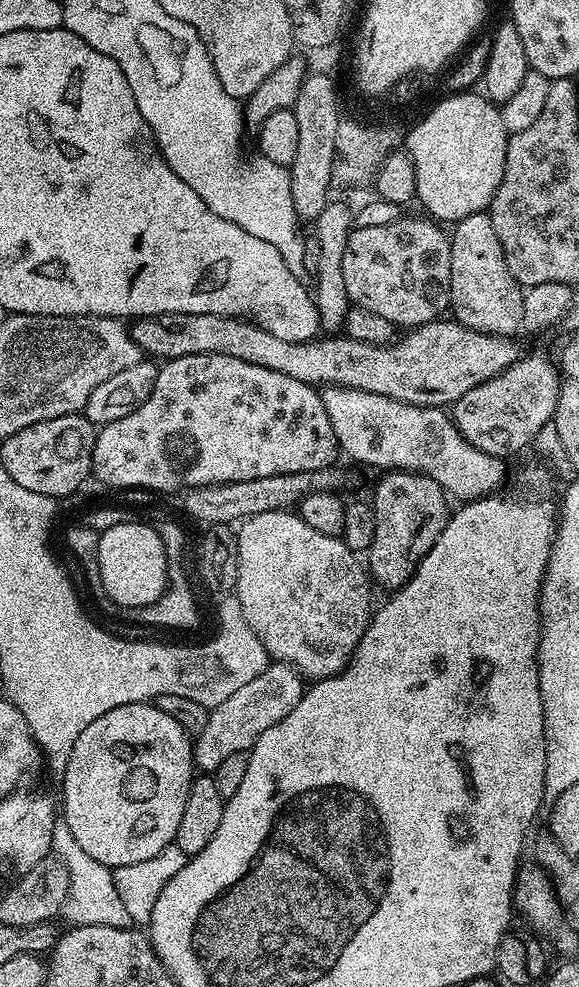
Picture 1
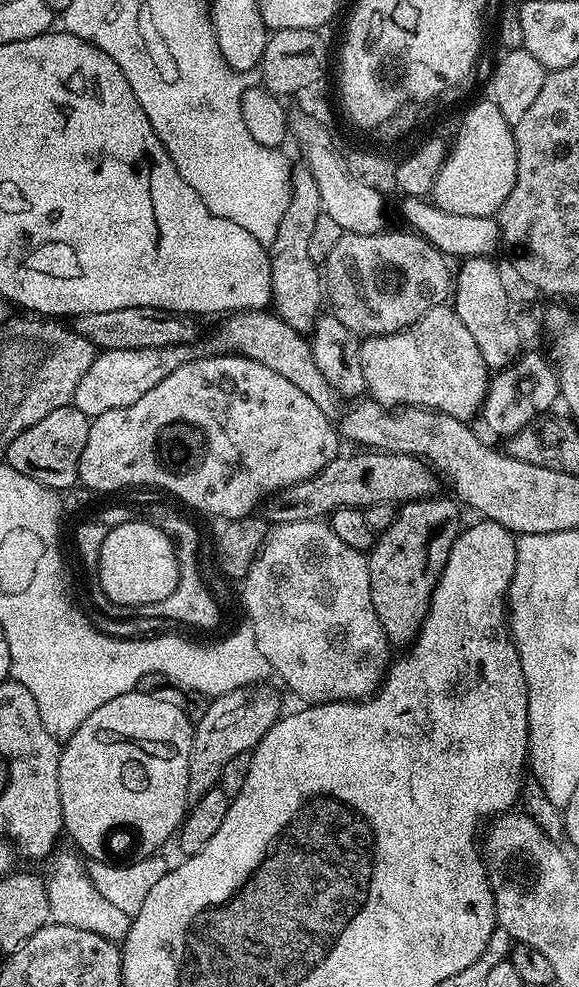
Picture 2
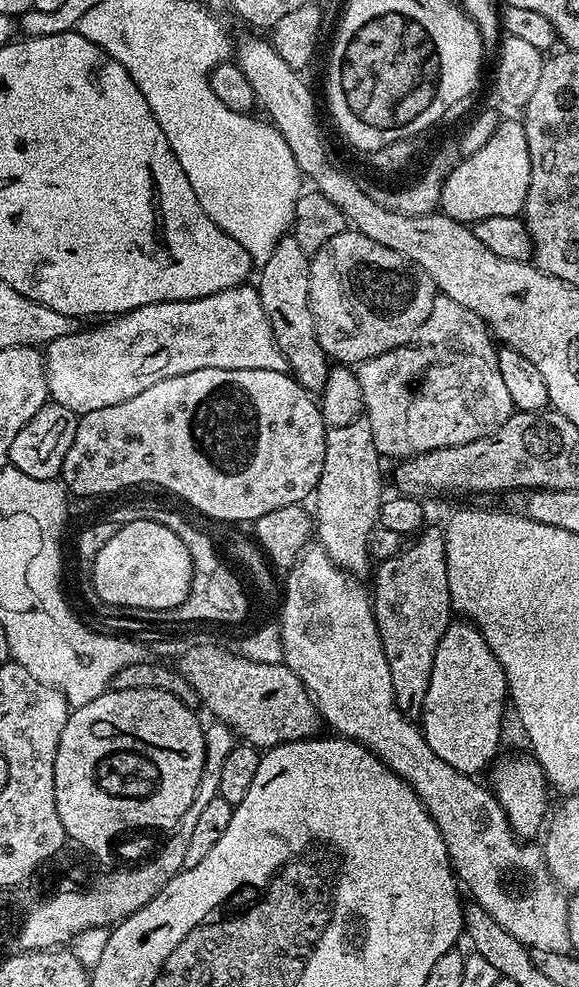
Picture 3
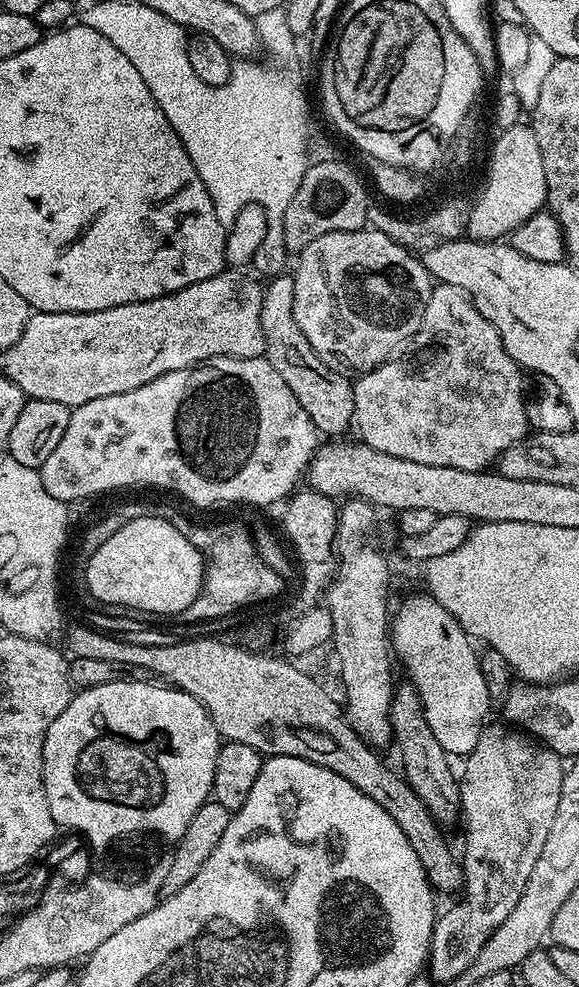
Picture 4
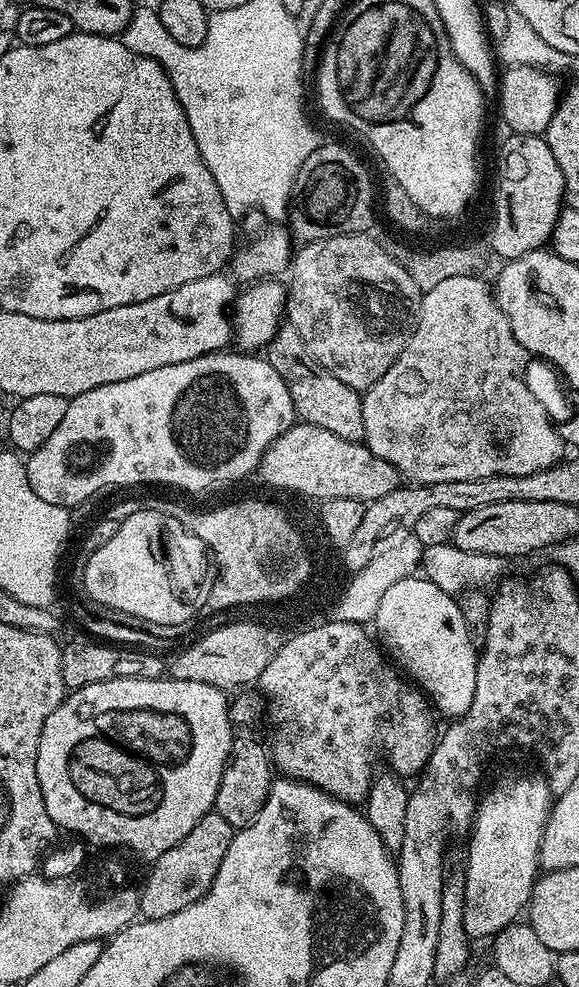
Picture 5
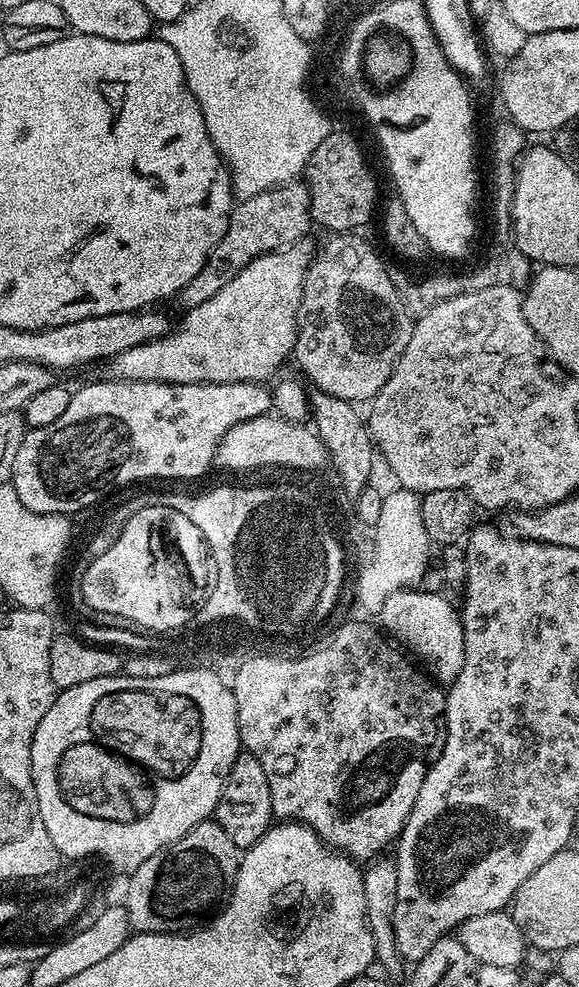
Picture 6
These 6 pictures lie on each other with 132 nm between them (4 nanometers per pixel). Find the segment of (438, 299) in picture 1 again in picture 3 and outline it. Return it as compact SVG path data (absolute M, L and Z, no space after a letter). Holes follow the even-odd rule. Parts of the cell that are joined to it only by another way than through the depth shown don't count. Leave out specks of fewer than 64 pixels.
M345 230L335 234L310 256L310 310L316 327L316 337L329 361L340 366L359 366L378 354L386 354L414 338L418 326L426 322L430 306L437 296L436 283L414 262L402 254L366 238L366 234Z

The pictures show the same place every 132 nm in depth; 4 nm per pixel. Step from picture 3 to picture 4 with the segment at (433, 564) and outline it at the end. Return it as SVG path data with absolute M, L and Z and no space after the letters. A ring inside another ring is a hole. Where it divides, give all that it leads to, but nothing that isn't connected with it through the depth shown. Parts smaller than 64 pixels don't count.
M397 683L392 690L390 714L392 723L392 738L395 747L400 747L400 764L402 775L408 785L422 798L426 810L441 826L447 826L461 819L460 782L457 773L452 773L450 753L434 738L432 722L426 718L424 703L420 697L420 689L415 683ZM404 767L404 768L403 768Z

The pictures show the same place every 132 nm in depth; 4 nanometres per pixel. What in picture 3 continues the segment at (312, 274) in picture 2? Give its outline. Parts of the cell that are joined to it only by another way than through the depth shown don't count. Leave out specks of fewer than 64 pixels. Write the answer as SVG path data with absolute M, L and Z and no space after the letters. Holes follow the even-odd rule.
M292 234L284 235L274 246L270 258L259 269L260 284L258 283L258 291L260 293L260 301L262 302L262 310L270 322L270 330L278 342L278 350L282 350L282 354L288 363L288 372L307 392L319 394L324 391L326 386L330 361L318 342L316 327L312 321L309 259L310 256L302 250Z

